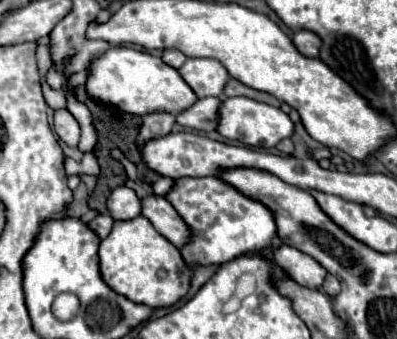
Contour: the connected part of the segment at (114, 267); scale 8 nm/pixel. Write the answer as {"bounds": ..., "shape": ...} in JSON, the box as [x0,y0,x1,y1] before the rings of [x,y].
{"bounds":[99,216,193,308],"shape":[[[145,216],[115,222],[113,232],[101,240],[99,258],[105,284],[137,304],[169,308],[189,292],[193,268],[183,260],[179,248],[161,236]]]}

